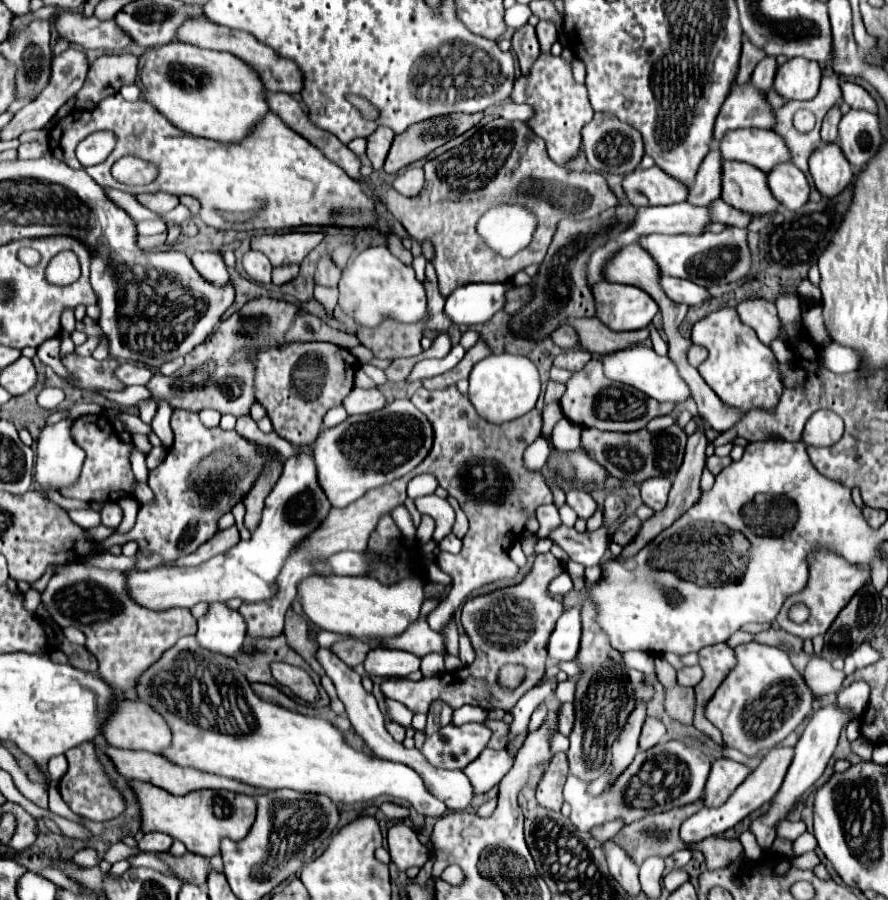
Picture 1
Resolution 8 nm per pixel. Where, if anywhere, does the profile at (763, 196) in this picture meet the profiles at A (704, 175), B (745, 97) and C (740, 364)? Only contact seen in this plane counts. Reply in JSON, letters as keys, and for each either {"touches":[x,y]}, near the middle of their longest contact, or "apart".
{"A":{"touches":[720,179]},"B":"apart","C":"apart"}

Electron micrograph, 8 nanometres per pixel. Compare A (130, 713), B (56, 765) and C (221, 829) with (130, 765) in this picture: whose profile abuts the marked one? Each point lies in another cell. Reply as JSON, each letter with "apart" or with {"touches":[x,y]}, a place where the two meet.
{"A":{"touches":[134,749]},"B":"apart","C":{"touches":[190,791]}}

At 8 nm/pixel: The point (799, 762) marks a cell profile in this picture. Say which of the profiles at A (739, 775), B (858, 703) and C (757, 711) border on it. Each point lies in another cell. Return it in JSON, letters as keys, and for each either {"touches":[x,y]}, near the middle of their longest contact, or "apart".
{"A":"apart","B":{"touches":[844,710]},"C":{"touches":[807,718]}}

